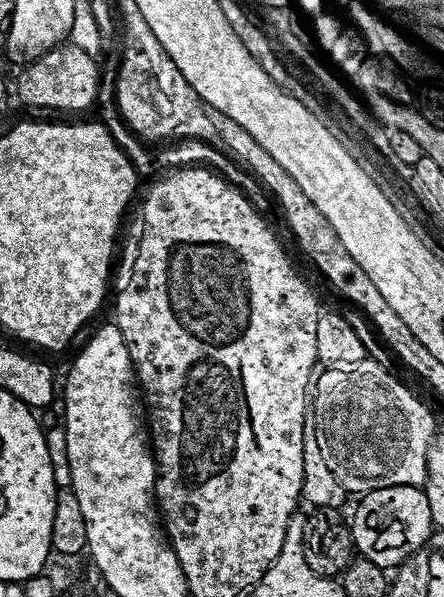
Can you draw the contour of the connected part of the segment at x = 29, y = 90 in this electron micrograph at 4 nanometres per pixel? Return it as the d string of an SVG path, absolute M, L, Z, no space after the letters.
M63 42L21 69L18 76L18 96L34 108L67 108L78 112L94 100L98 92L98 63L95 57L84 54L80 46Z

